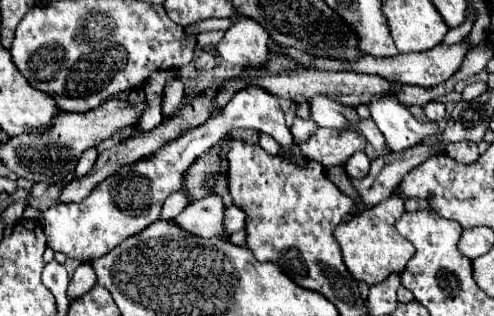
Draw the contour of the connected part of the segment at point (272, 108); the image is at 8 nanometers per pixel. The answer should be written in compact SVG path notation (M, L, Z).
M258 85L246 87L234 99L230 99L230 103L206 125L190 129L186 135L174 139L170 145L164 145L156 153L120 167L116 173L96 185L84 201L58 204L44 211L39 222L48 246L78 261L90 261L106 255L110 249L114 249L114 245L154 223L160 217L166 197L182 189L182 173L188 169L188 165L192 165L196 157L202 155L210 145L230 137L232 129L262 131L274 137L284 149L294 145L292 133L284 123L284 113L280 109L278 97Z

